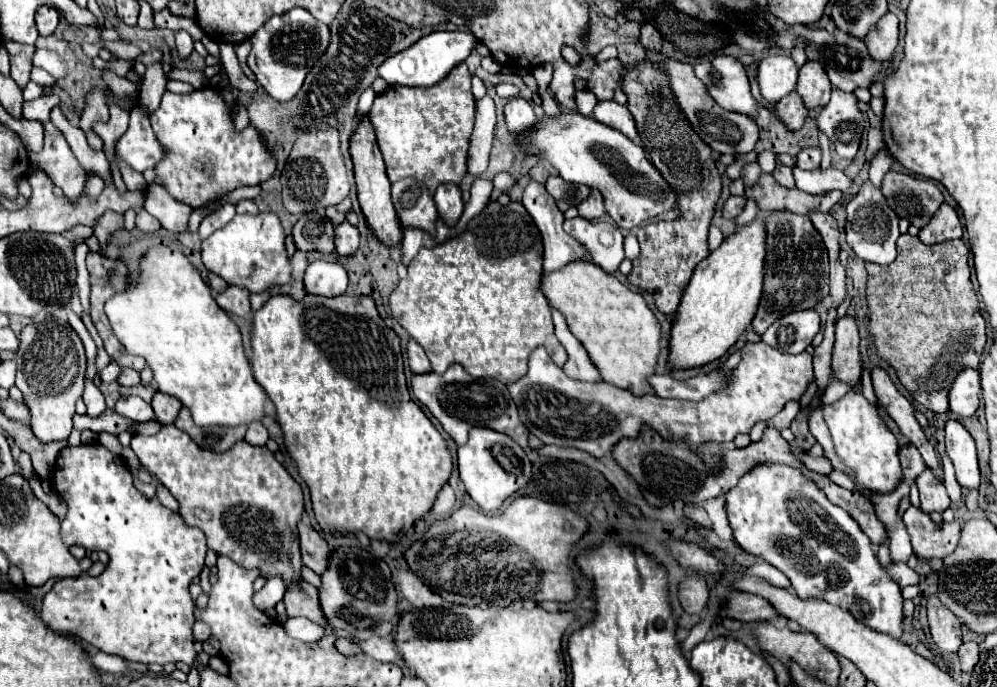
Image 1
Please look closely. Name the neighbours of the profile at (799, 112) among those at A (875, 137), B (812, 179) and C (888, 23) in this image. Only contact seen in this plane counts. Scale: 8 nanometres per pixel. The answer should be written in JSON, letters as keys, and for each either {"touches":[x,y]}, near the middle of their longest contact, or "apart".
{"A":"apart","B":"apart","C":"apart"}

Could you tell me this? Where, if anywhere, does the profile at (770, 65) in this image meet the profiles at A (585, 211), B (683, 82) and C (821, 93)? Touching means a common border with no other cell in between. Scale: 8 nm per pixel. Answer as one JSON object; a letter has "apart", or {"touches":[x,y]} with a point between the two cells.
{"A":"apart","B":"apart","C":{"touches":[797,78]}}

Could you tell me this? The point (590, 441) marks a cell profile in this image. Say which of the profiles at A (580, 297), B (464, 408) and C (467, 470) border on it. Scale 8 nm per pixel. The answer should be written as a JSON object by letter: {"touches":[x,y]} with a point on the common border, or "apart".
{"A":{"touches":[627,389]},"B":{"touches":[516,409]},"C":"apart"}

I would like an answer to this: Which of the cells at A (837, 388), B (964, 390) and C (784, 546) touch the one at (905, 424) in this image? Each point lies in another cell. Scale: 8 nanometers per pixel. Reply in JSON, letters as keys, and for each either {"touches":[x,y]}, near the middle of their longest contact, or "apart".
{"A":"apart","B":"apart","C":"apart"}

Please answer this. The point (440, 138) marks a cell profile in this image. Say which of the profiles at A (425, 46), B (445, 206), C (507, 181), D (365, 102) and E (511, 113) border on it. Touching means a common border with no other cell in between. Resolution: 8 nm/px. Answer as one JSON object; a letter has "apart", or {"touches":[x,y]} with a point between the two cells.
{"A":{"touches":[432,85]},"B":{"touches":[445,182]},"C":"apart","D":{"touches":[371,106]},"E":"apart"}

